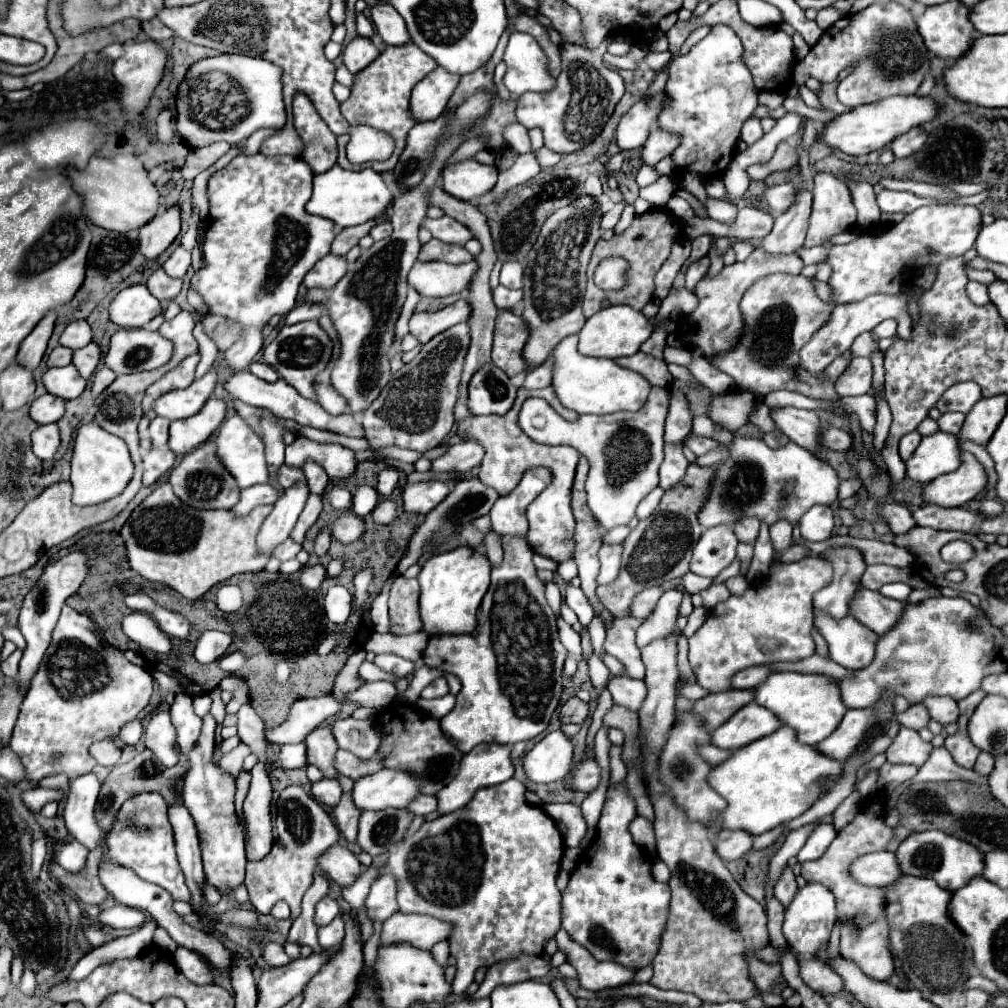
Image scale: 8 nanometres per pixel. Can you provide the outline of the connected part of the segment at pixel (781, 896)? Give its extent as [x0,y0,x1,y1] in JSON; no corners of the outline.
[775,867,797,907]

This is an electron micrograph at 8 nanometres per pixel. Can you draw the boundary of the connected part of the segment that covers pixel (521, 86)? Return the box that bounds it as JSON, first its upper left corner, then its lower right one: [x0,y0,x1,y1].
[503,31,555,97]

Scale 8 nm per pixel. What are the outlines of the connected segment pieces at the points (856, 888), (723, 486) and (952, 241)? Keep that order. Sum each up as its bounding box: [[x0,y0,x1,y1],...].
[[801,809,893,981],[699,437,839,529],[829,205,981,303]]

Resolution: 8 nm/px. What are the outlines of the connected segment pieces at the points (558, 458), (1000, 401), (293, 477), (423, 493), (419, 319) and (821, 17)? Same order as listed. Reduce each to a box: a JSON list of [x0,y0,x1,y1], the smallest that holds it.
[[457,387,579,563],[959,397,1007,445],[277,463,305,489],[403,481,451,513],[409,299,467,343],[817,7,847,31]]

